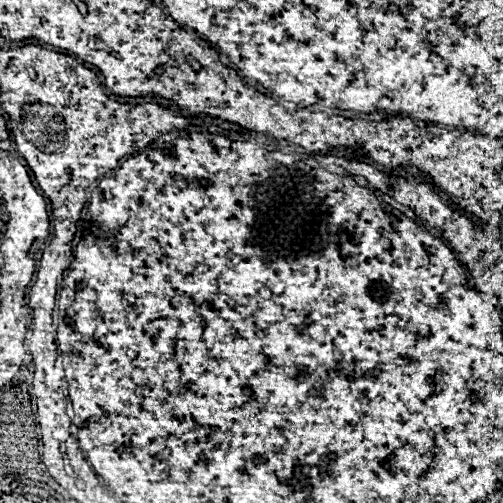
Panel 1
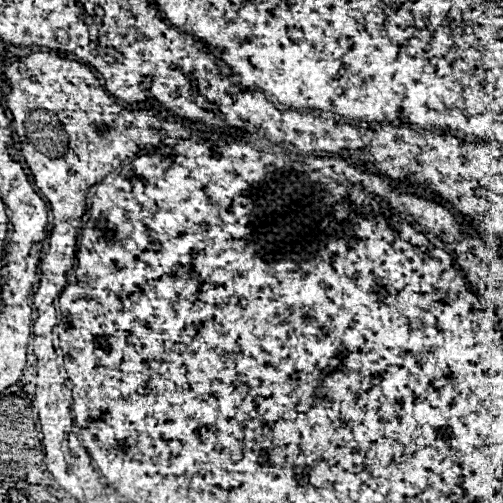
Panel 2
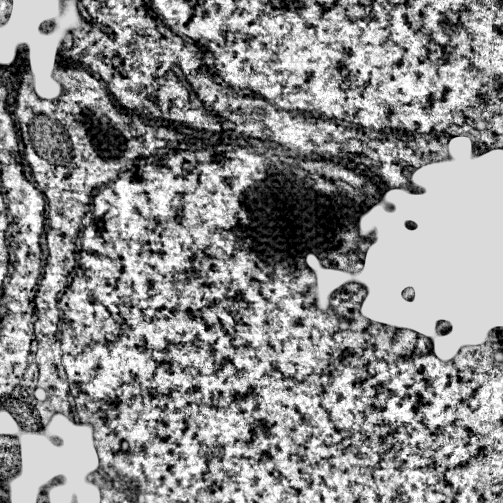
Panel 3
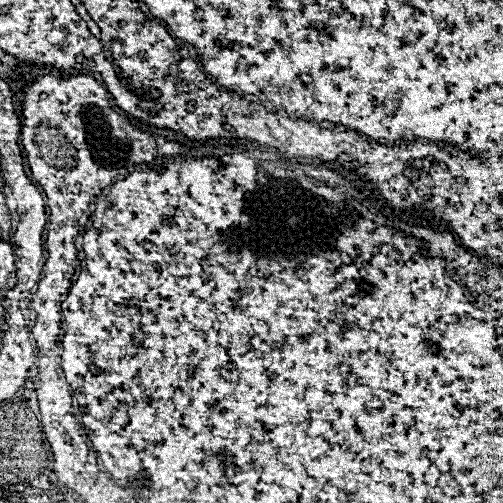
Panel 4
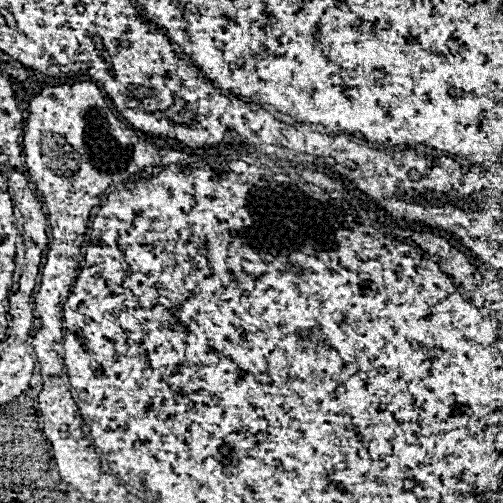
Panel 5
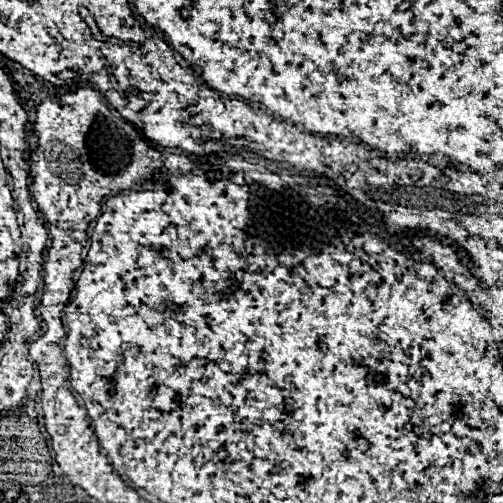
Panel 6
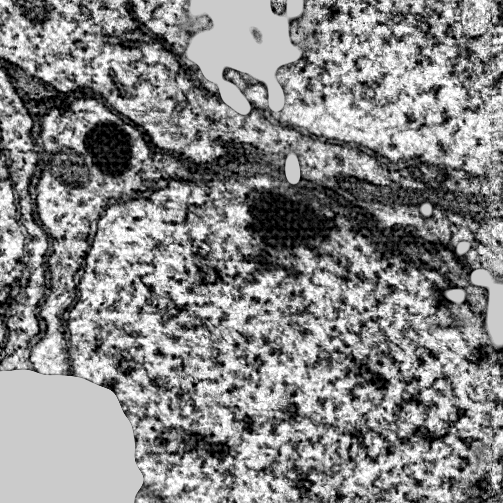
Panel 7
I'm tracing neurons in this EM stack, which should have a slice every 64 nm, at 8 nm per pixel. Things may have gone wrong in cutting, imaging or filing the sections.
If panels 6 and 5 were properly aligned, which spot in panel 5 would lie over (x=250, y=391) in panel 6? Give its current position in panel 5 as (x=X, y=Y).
(x=250, y=391)

